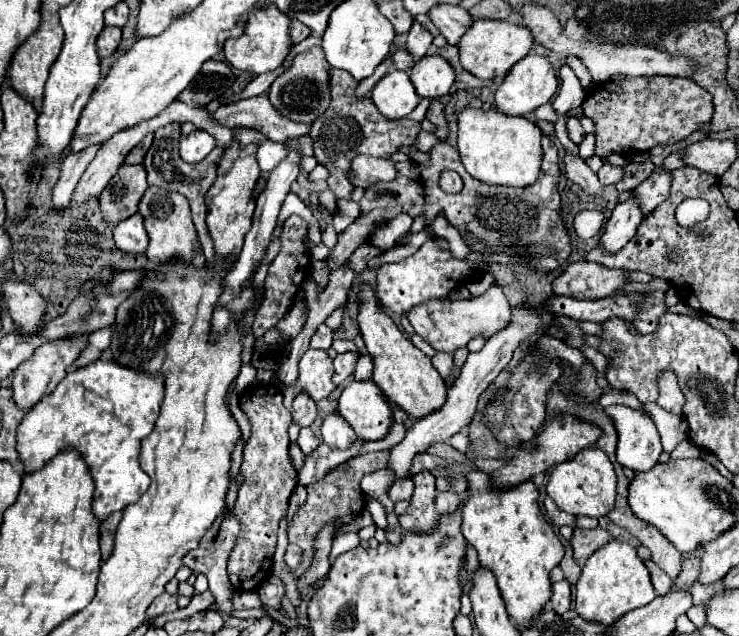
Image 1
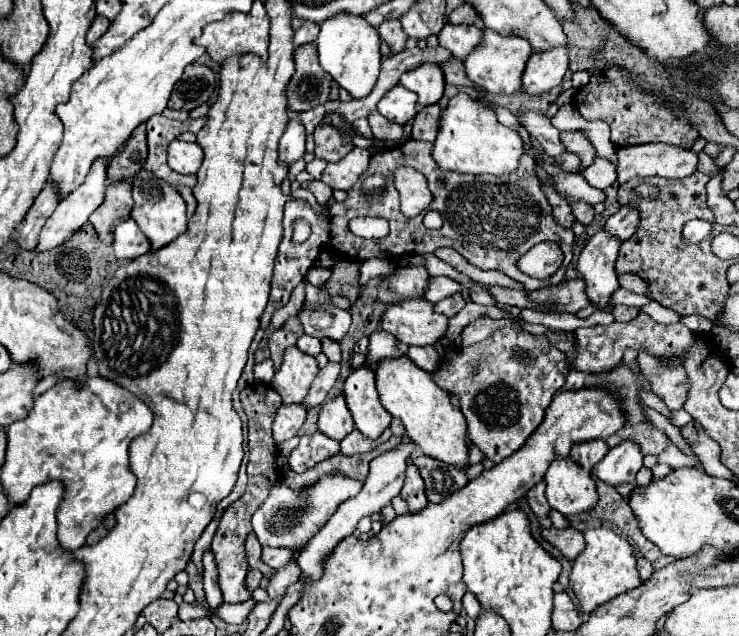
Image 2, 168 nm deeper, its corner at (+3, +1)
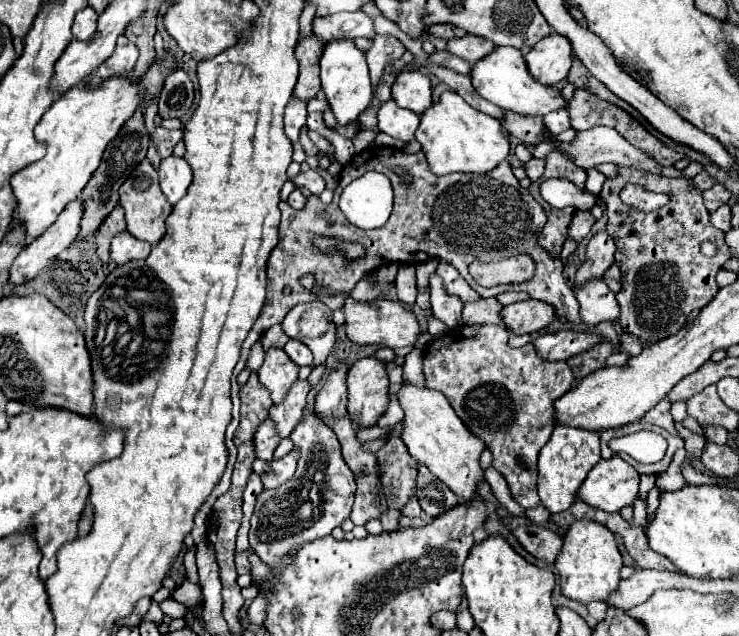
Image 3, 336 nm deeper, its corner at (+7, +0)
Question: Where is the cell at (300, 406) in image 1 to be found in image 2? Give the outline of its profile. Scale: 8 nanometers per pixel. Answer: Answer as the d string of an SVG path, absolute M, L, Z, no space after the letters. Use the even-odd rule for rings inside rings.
M281 405L277 409L275 421L273 421L273 441L275 441L275 445L279 445L281 441L287 441L293 435L297 435L301 425L305 423L305 417L307 417L305 407L301 407L301 405Z

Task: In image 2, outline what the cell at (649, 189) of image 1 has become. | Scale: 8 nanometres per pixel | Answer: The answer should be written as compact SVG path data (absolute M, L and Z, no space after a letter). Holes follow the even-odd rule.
M621 207L615 215L611 215L607 221L605 221L605 231L609 231L609 235L621 239L621 243L625 243L637 229L637 223L639 223L639 217L637 217L637 211L635 209L629 209L629 207Z

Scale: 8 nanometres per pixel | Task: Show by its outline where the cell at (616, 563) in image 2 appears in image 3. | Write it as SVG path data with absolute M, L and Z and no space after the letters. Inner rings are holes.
M577 520L571 524L563 538L563 548L559 558L555 560L555 568L559 572L561 592L587 606L591 602L609 600L611 592L621 582L623 558L617 548L615 536L605 526L591 520Z

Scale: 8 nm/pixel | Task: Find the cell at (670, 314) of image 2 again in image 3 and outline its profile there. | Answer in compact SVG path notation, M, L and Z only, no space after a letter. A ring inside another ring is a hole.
M591 278L577 286L575 296L581 304L581 320L585 324L619 320L619 304L603 278Z

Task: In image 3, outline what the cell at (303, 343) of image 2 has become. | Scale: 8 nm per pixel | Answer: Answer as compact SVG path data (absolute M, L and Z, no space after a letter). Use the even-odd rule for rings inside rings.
M289 340L283 350L289 354L289 358L293 358L293 362L297 362L299 366L309 366L313 362L313 352L303 344L303 342L297 342L297 340Z

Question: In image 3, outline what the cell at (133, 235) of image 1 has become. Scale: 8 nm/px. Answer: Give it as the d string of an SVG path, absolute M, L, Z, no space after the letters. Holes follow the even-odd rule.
M127 230L117 234L111 242L111 260L115 264L125 264L131 260L139 260L139 258L147 258L151 252L151 244L133 238L133 234L129 234Z

